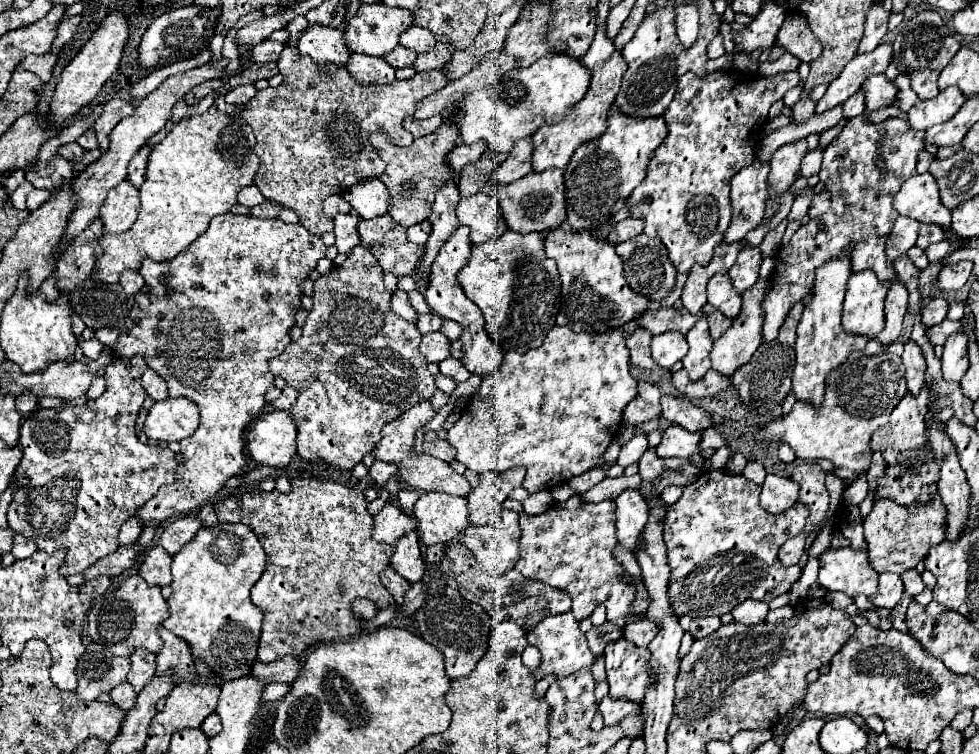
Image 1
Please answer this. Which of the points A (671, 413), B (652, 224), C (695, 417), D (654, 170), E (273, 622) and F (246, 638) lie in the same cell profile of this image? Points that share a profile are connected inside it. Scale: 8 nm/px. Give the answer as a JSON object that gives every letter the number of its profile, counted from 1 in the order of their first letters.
{"A":1,"B":2,"C":1,"D":2,"E":3,"F":4}

